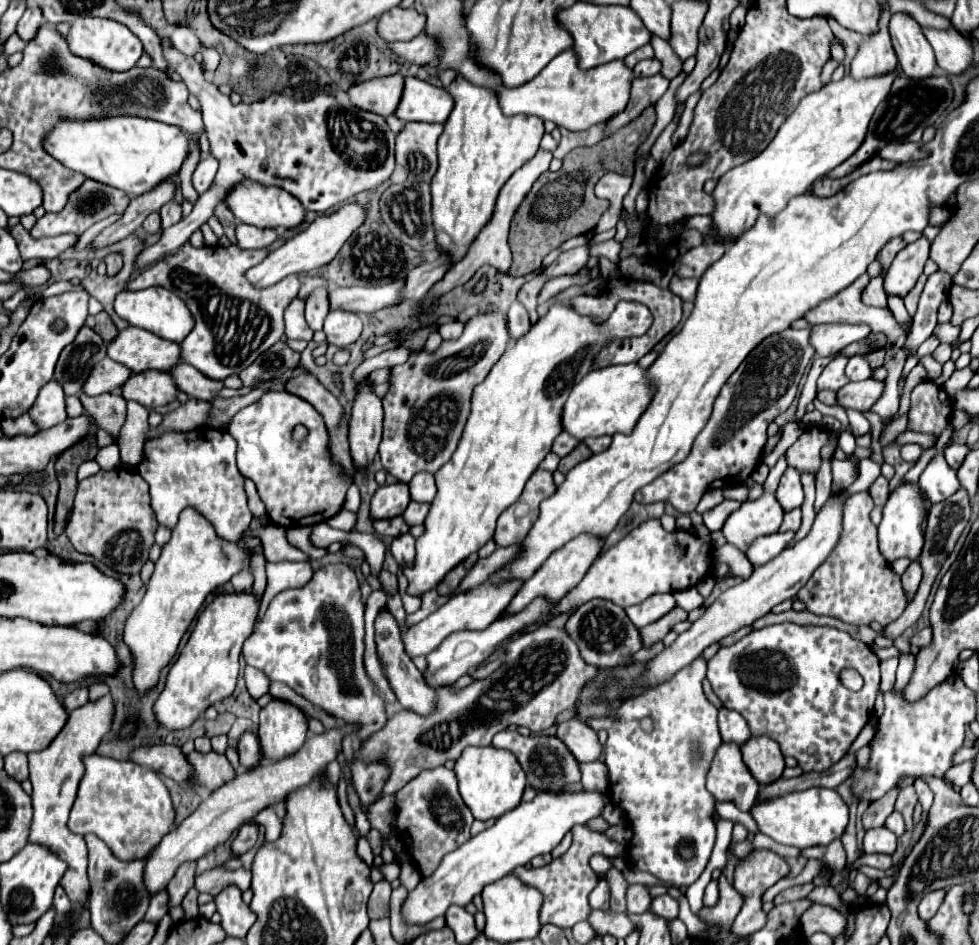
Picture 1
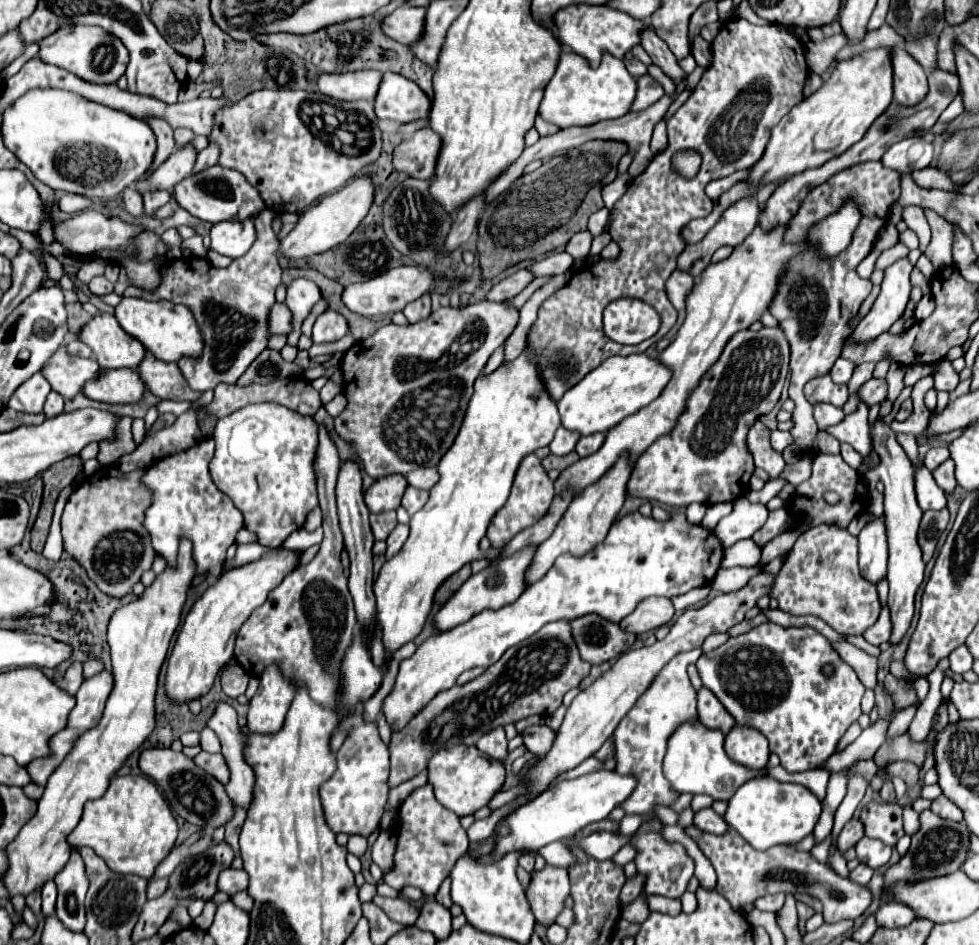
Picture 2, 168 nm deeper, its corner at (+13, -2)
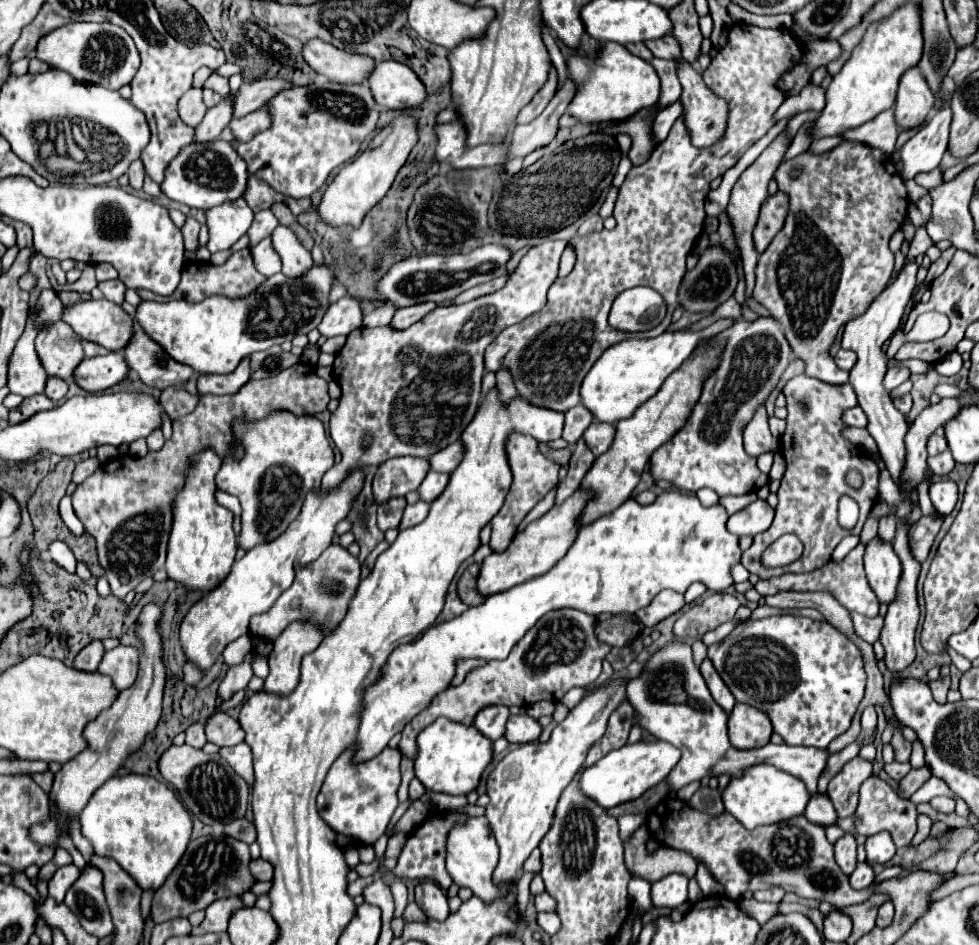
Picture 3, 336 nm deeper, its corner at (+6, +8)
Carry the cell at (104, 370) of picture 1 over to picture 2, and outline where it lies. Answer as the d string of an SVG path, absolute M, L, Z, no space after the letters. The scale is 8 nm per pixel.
M64 346L56 350L56 354L46 362L40 374L50 382L52 390L62 394L64 398L74 398L80 394L82 386L98 374L100 366L96 360L74 358L66 352Z

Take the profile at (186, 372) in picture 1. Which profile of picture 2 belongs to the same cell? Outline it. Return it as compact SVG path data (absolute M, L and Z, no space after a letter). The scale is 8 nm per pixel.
M146 352L142 364L138 364L138 374L146 388L160 400L186 400L194 402L200 398L200 392L192 390L184 380L176 364L158 362L152 354Z

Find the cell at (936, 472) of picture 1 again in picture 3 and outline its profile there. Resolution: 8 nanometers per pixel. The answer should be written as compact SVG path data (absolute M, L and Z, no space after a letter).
M937 480L929 486L929 498L935 510L947 516L957 504L957 484L953 480Z

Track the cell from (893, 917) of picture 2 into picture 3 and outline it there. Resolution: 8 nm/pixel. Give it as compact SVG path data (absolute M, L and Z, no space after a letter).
M885 902L881 904L879 908L879 916L877 916L877 926L879 928L885 928L893 922L893 914L895 914L895 908L893 908L893 902Z

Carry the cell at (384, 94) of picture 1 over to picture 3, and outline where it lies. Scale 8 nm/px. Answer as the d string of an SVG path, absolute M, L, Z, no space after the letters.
M311 40L303 46L303 58L317 72L337 84L367 82L375 70L375 60L361 54L341 52L323 40Z

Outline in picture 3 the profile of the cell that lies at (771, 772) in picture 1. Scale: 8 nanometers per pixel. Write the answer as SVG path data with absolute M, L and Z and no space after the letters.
M737 704L729 714L729 740L739 750L761 748L769 744L771 734L773 728L769 718L753 706Z

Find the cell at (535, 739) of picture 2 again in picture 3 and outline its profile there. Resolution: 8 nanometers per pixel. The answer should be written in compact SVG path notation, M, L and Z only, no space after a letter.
M515 714L507 722L505 736L513 744L525 744L525 742L535 742L541 736L541 724L527 716L527 714Z

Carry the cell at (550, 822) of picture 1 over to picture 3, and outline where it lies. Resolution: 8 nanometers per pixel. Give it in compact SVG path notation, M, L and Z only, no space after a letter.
M667 742L625 744L623 748L603 756L599 762L583 768L579 776L579 788L587 798L597 802L601 808L613 808L623 802L639 798L645 790L659 784L671 772L679 758L681 752L677 752L677 748L673 748Z

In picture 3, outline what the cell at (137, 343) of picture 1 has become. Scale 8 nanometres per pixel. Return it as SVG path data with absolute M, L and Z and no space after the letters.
M87 300L65 308L67 322L81 338L93 340L111 352L123 352L133 338L133 318L109 300Z

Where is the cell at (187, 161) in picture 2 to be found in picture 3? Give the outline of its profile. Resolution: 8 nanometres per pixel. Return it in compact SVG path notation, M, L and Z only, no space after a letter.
M223 100L217 108L207 110L203 122L195 128L195 138L193 138L193 142L203 144L203 142L209 142L209 140L215 140L215 138L221 134L221 130L229 124L229 120L231 120L229 100Z

